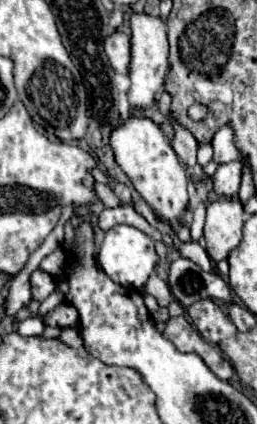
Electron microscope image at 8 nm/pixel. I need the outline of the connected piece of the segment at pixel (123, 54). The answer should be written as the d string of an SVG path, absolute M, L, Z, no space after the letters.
M119 29L115 33L111 33L105 41L105 53L109 57L111 67L117 73L127 75L129 73L129 61L131 61L131 41L129 37Z

